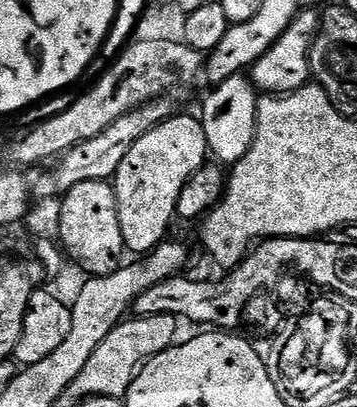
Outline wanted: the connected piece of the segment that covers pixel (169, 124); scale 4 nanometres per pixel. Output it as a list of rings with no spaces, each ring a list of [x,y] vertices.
[[[173,116],[133,143],[113,178],[123,244],[130,252],[132,249],[135,255],[146,255],[165,240],[171,220],[177,217],[182,188],[208,161],[203,122],[198,116]]]

